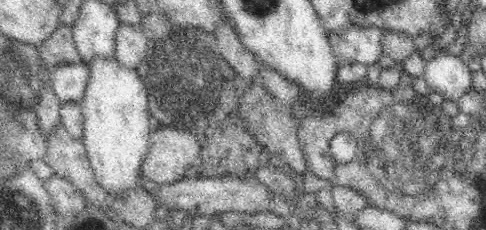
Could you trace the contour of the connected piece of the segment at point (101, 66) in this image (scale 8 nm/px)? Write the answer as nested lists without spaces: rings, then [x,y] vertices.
[[[114,56],[112,58],[96,57],[87,64],[87,67],[89,70],[88,82],[79,102],[82,110],[82,142],[98,183],[106,191],[118,195],[128,189],[134,190],[142,159],[148,151],[148,137],[154,123],[148,113],[147,91],[137,69],[122,66]]]

